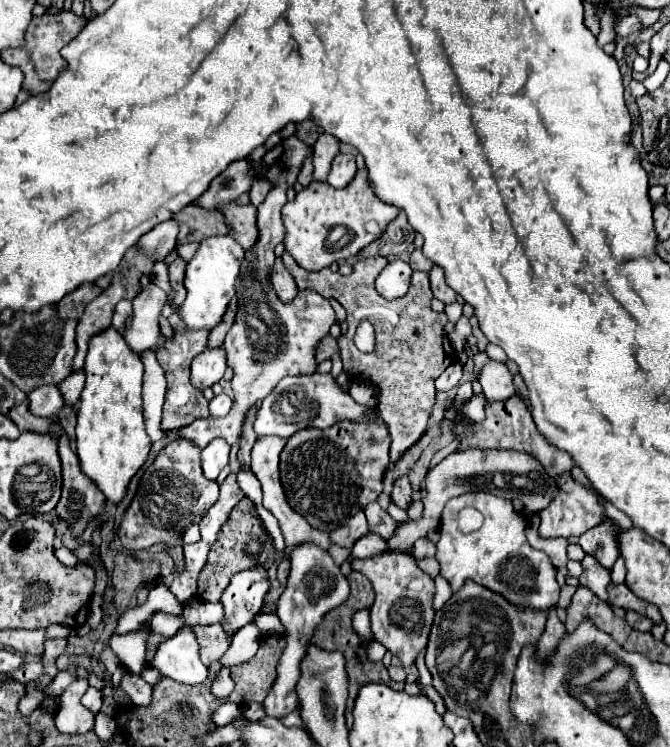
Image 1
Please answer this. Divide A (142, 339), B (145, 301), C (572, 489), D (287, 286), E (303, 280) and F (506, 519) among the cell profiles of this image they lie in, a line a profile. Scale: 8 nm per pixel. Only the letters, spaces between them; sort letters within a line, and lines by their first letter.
A B
C
D
E
F

